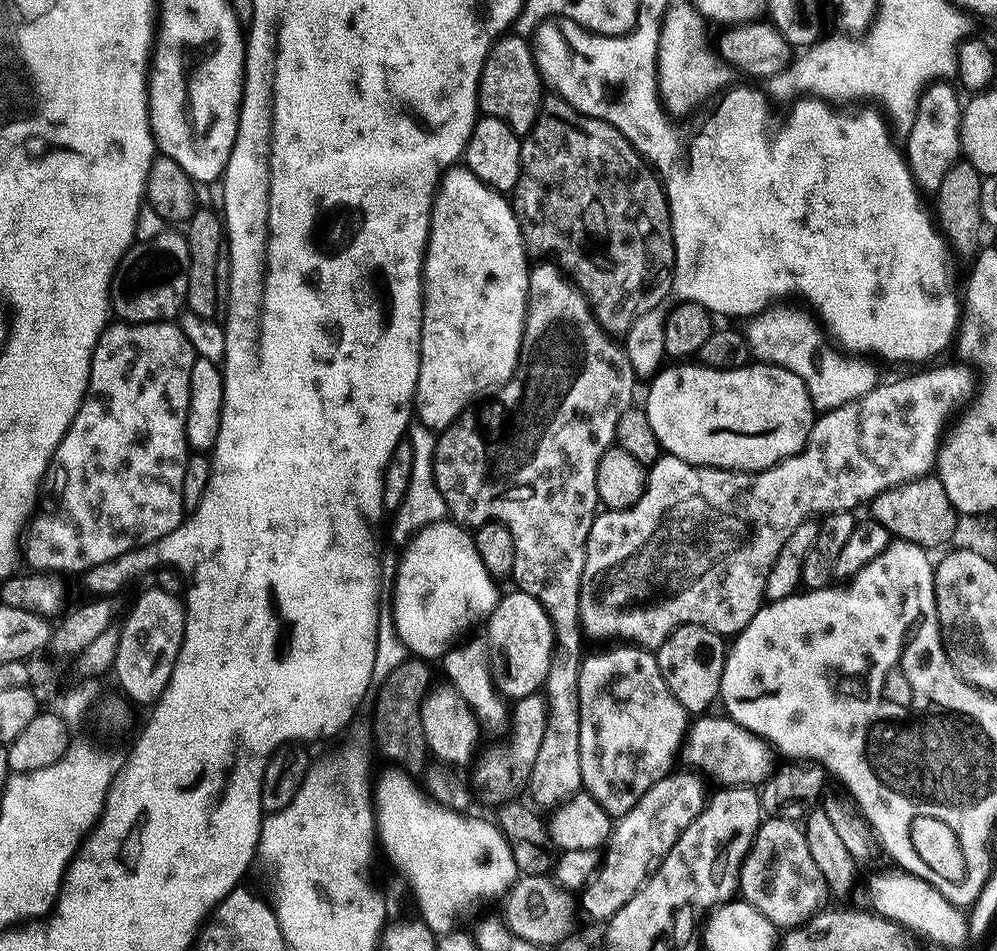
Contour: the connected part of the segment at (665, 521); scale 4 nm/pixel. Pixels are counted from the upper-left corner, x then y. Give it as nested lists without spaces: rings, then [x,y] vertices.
[[[936,366],[929,367],[928,372],[920,372],[917,376],[904,376],[901,380],[892,380],[889,384],[877,383],[862,398],[840,406],[815,417],[808,435],[808,443],[798,454],[780,460],[772,468],[761,472],[730,472],[727,468],[702,468],[699,464],[691,464],[677,456],[661,454],[647,469],[644,482],[644,493],[638,502],[629,508],[604,510],[597,515],[590,526],[590,534],[586,542],[586,558],[580,583],[580,627],[585,637],[593,636],[596,640],[604,640],[607,636],[617,636],[617,641],[631,642],[633,645],[655,650],[666,642],[666,638],[678,626],[683,624],[701,624],[725,638],[735,637],[754,618],[756,611],[765,603],[764,591],[766,578],[774,566],[774,558],[778,558],[778,550],[782,550],[786,538],[794,534],[797,526],[802,526],[812,512],[827,514],[829,512],[850,512],[859,509],[859,504],[867,505],[880,493],[896,488],[907,480],[918,480],[921,476],[933,471],[936,454],[942,443],[940,424],[946,420],[949,397],[940,397],[940,371]]]

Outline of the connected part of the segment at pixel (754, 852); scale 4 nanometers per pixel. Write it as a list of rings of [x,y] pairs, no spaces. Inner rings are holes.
[[[768,818],[761,823],[752,848],[740,867],[739,880],[739,895],[780,930],[807,924],[821,911],[820,903],[830,896],[828,883],[822,878],[822,870],[818,870],[814,858],[810,858],[810,846],[806,846],[803,827],[779,818]]]

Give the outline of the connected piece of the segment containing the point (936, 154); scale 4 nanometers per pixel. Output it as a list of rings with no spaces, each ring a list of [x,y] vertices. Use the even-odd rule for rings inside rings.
[[[934,82],[925,88],[920,96],[920,107],[912,129],[906,134],[908,152],[906,159],[912,172],[912,180],[917,189],[924,194],[934,194],[938,186],[942,186],[942,178],[946,178],[946,170],[961,159],[960,151],[960,113],[962,100],[956,97],[957,89],[951,88],[951,83]],[[956,91],[956,92],[955,92]]]

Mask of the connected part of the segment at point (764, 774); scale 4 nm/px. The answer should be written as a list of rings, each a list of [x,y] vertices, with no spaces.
[[[704,714],[691,721],[686,733],[689,762],[697,764],[692,766],[702,768],[700,770],[709,777],[712,775],[714,779],[721,780],[719,783],[724,786],[763,785],[774,772],[773,749],[761,736],[756,736],[723,715],[720,716],[712,717],[712,714]]]

